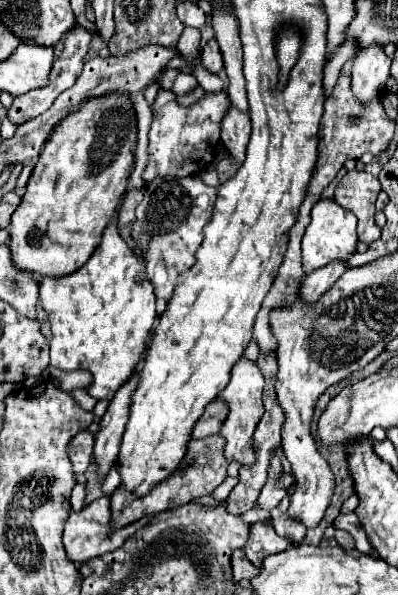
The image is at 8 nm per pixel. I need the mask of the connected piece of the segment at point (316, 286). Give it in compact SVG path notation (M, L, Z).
M331 262L331 266L323 266L323 270L315 270L311 274L307 274L303 278L303 286L301 286L301 300L307 306L313 306L335 282L337 278L345 272L347 266L343 266L343 262Z

